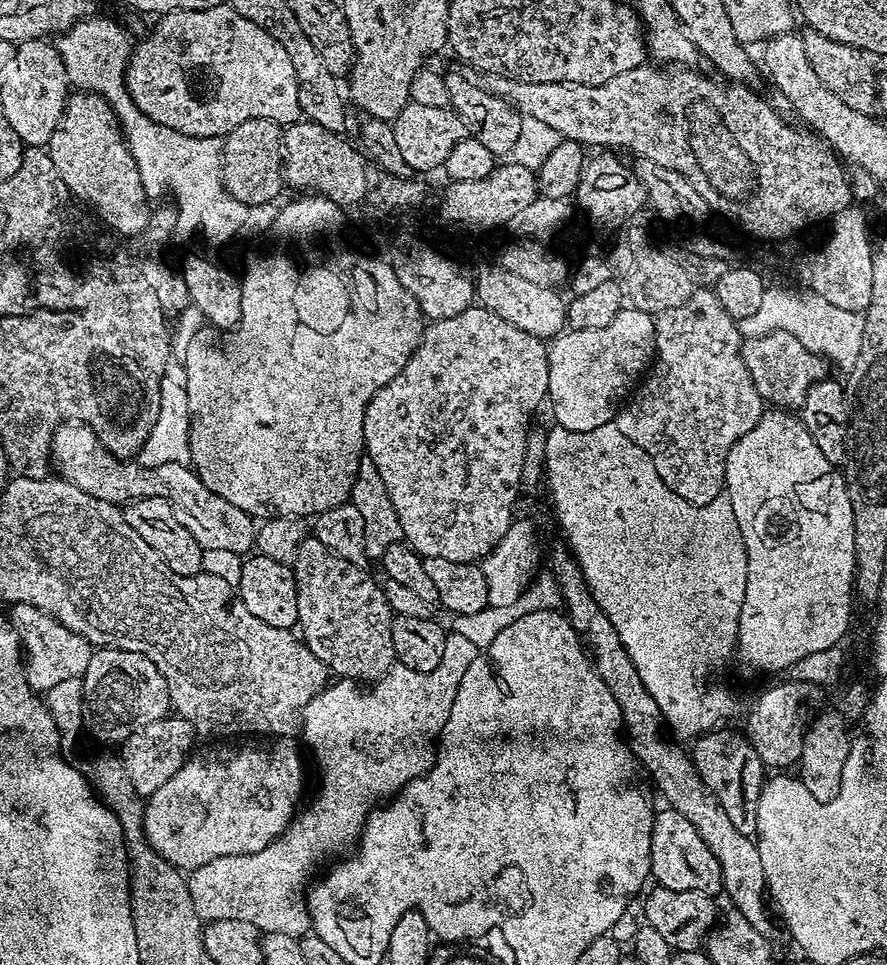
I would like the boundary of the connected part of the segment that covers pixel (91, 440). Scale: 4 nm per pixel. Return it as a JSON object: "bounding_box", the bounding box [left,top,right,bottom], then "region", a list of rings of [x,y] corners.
{"bounding_box":[51,423,258,555],"region":[[[64,423],[57,427],[52,440],[51,459],[55,471],[60,471],[57,473],[63,479],[102,502],[123,506],[130,500],[142,498],[169,500],[178,522],[194,534],[205,551],[245,555],[255,547],[258,529],[255,519],[226,498],[214,494],[188,464],[142,466],[135,459],[120,459],[103,445],[90,426],[79,423]]]}

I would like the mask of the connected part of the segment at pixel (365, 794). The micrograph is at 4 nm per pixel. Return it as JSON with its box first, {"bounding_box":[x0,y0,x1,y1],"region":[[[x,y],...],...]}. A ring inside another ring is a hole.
{"bounding_box":[187,635,478,938],"region":[[[453,635],[450,640],[450,650],[444,656],[442,662],[438,666],[438,670],[433,672],[419,672],[418,670],[410,670],[403,666],[393,666],[393,668],[381,678],[371,685],[372,692],[363,692],[363,687],[357,686],[353,681],[343,678],[337,679],[335,682],[329,683],[324,691],[319,692],[307,707],[304,708],[302,714],[302,737],[306,743],[312,747],[312,752],[318,759],[324,760],[324,785],[320,788],[320,793],[312,800],[312,805],[308,809],[305,807],[299,813],[299,816],[292,822],[288,831],[276,840],[270,846],[266,846],[262,850],[258,850],[254,854],[242,854],[241,856],[227,856],[226,858],[214,858],[214,862],[206,862],[206,866],[198,866],[191,869],[190,875],[187,877],[190,897],[194,902],[194,909],[200,915],[202,921],[221,920],[222,918],[238,918],[241,922],[250,922],[255,928],[259,928],[261,933],[277,932],[278,934],[290,934],[291,936],[300,938],[312,928],[312,918],[308,914],[308,901],[306,899],[306,889],[309,887],[310,879],[308,875],[312,872],[312,867],[323,858],[327,852],[340,852],[343,848],[348,848],[357,843],[360,839],[360,833],[364,831],[364,823],[368,817],[372,815],[374,809],[381,802],[387,801],[396,795],[411,782],[417,780],[420,776],[425,776],[436,763],[438,755],[438,744],[432,739],[435,736],[443,737],[448,720],[451,718],[451,710],[455,706],[455,698],[460,690],[460,683],[466,678],[466,672],[470,670],[474,661],[478,659],[478,649],[474,642],[470,642],[470,638],[465,636]]]}

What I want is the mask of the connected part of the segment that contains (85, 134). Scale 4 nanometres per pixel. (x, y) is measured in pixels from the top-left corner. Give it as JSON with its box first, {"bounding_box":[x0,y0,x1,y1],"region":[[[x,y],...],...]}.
{"bounding_box":[46,91,150,237],"region":[[[73,91],[46,150],[73,197],[87,205],[113,233],[139,237],[146,232],[150,215],[148,196],[144,193],[146,181],[140,176],[140,167],[128,149],[111,104],[103,96]]]}

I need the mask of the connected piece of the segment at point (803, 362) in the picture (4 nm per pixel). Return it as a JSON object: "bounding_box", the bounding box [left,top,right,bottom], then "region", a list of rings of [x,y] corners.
{"bounding_box":[741,330,827,410],"region":[[[774,330],[747,339],[741,347],[741,356],[754,374],[755,382],[765,397],[775,407],[784,410],[798,410],[805,404],[805,398],[819,377],[827,372],[827,361],[803,346],[798,338],[784,330]]]}

